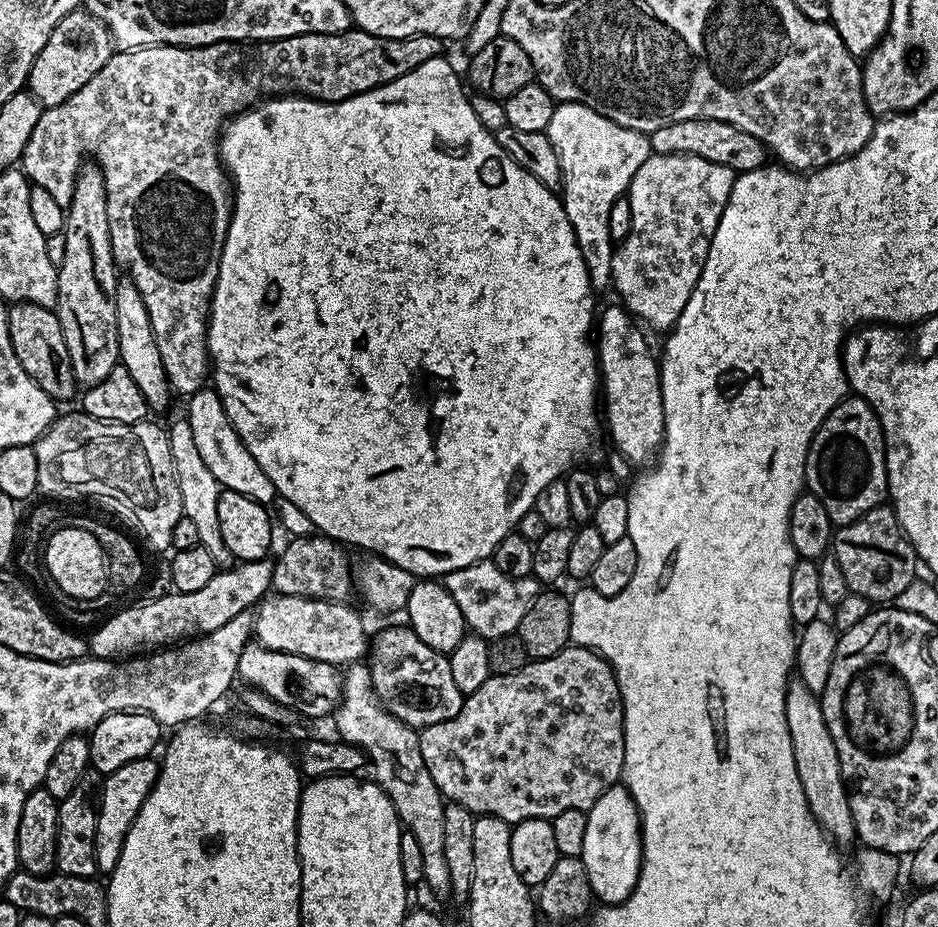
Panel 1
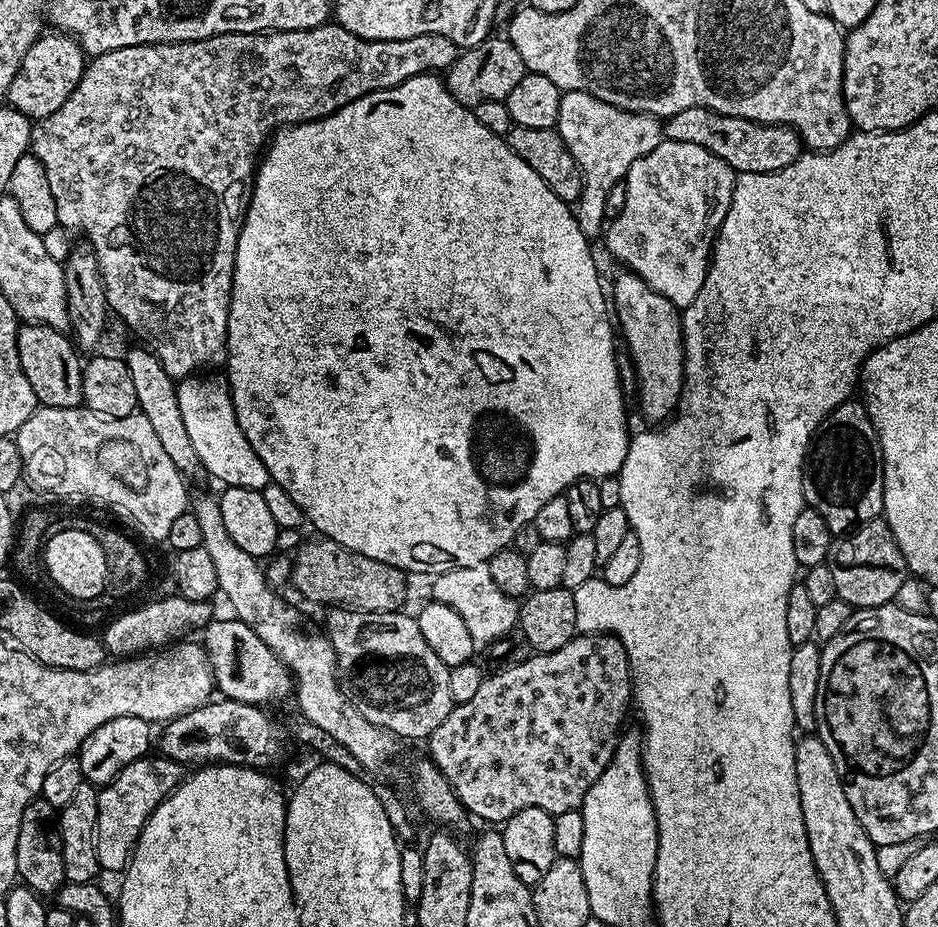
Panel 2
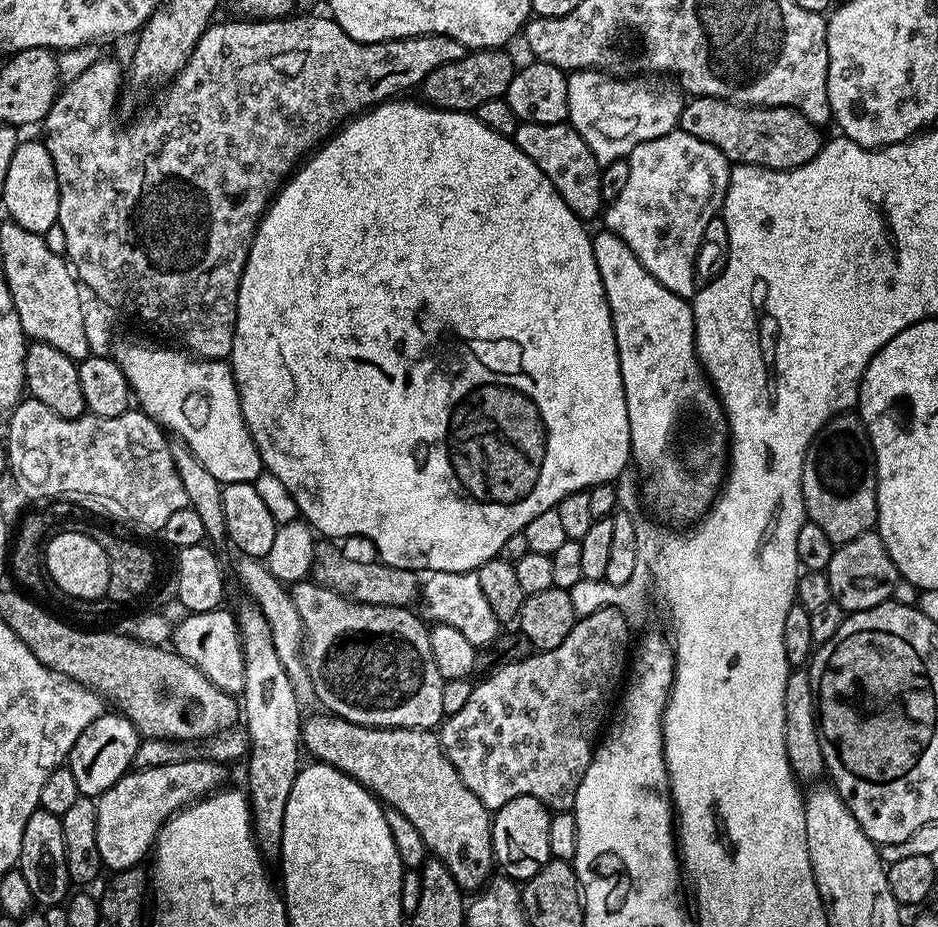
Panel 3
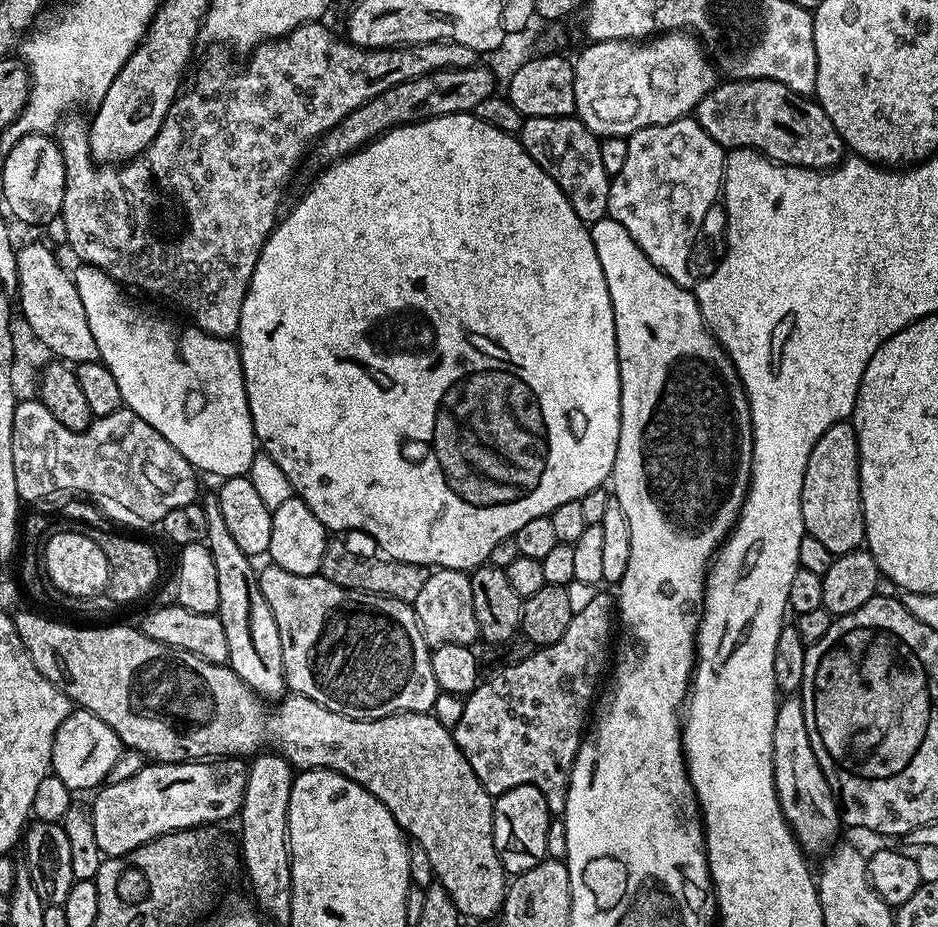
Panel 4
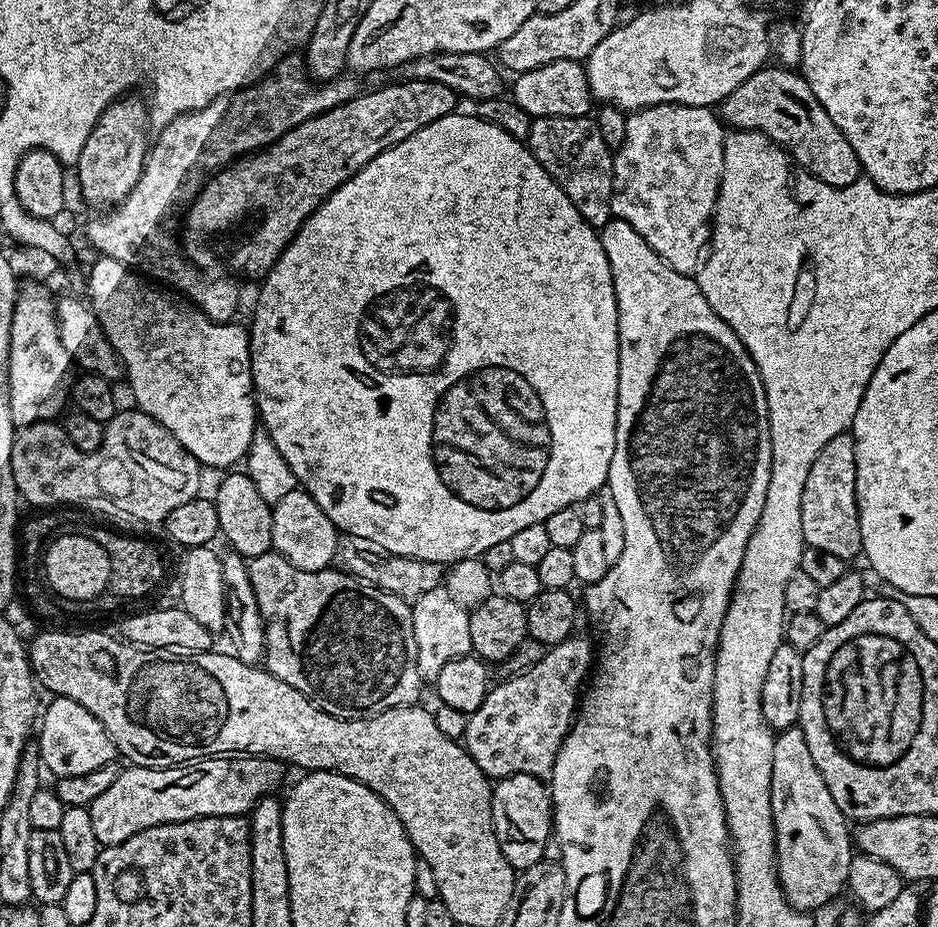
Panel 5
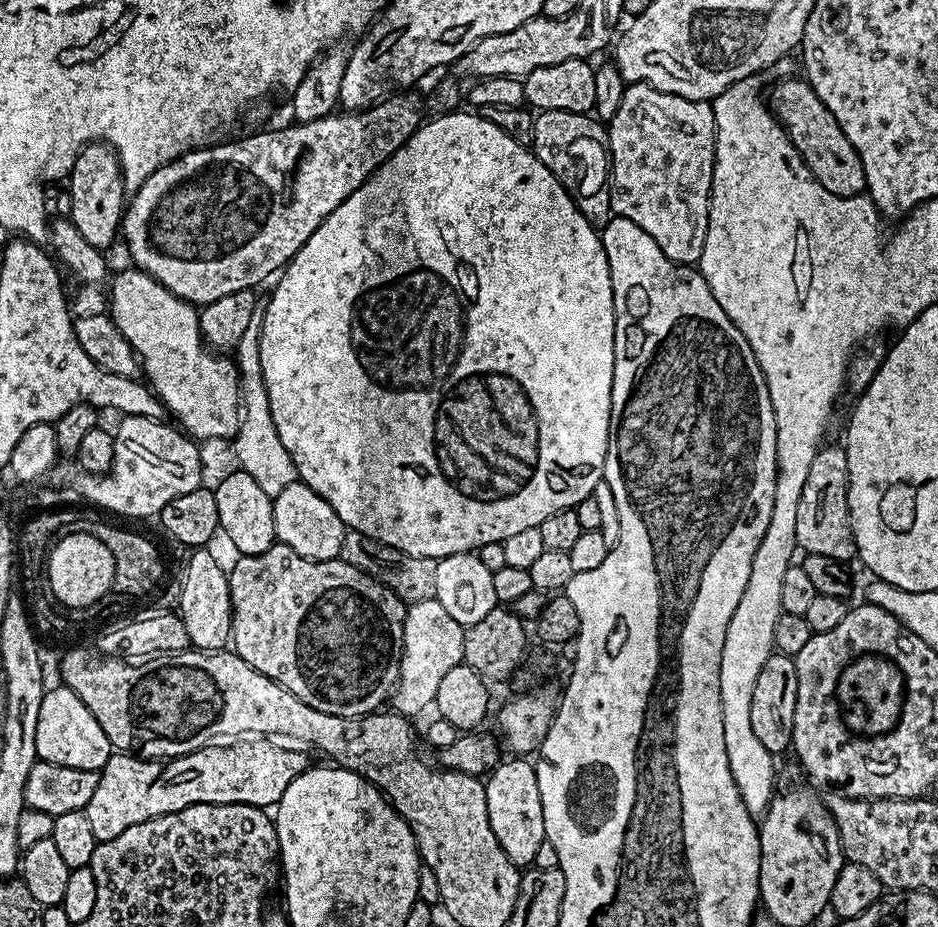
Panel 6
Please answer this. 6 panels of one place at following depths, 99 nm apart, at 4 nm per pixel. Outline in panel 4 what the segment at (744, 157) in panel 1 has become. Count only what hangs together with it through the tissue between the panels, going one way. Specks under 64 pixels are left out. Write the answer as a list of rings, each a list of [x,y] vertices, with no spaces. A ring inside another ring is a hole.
[[[720,82],[694,109],[695,119],[725,150],[759,150],[770,160],[800,170],[831,170],[846,153],[844,139],[815,99],[799,96],[782,82]]]

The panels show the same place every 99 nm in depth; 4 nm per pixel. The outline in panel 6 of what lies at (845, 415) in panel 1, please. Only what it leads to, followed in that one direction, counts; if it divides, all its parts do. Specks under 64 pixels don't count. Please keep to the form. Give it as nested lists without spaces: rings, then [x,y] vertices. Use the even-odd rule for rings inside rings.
[[[839,443],[830,444],[821,447],[814,454],[814,462],[810,462],[810,475],[806,477],[806,486],[802,486],[802,498],[798,502],[796,543],[801,553],[822,554],[848,562],[856,556],[848,509],[848,463],[846,450]]]

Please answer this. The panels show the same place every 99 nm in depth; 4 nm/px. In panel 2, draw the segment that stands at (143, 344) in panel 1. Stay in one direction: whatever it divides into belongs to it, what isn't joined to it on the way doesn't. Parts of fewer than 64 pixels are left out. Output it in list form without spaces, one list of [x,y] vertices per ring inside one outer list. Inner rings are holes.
[[[136,346],[126,353],[130,378],[134,381],[134,394],[139,415],[150,421],[154,435],[160,439],[170,462],[179,470],[180,475],[189,481],[205,479],[204,463],[198,458],[198,450],[194,450],[194,442],[190,442],[190,434],[186,430],[186,422],[182,422],[182,410],[178,410],[177,381],[172,379],[166,370],[162,370],[162,362],[147,347]]]

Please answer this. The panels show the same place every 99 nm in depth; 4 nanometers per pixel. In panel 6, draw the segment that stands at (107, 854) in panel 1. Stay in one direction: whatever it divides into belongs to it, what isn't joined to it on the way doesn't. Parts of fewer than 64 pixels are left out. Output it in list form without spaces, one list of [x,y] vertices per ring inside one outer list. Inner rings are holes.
[[[240,738],[235,742],[210,744],[207,748],[200,748],[185,756],[169,758],[163,763],[131,754],[114,754],[108,759],[106,766],[100,769],[98,788],[83,812],[86,818],[90,818],[94,838],[99,842],[118,838],[122,830],[138,822],[177,812],[191,804],[249,804],[255,808],[271,809],[282,798],[282,794],[286,794],[286,786],[290,786],[290,782],[294,782],[298,774],[307,772],[310,767],[307,751],[297,750],[295,747],[283,748],[280,744],[283,743],[272,738]]]

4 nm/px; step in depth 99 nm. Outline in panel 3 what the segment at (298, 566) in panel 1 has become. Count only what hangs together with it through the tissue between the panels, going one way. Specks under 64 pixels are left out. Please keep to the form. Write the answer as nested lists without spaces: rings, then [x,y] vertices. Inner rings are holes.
[[[320,542],[315,545],[311,579],[324,588],[334,590],[339,596],[347,600],[357,600],[359,604],[373,604],[374,606],[394,606],[408,608],[419,601],[422,596],[422,580],[417,573],[368,560],[355,560],[344,552],[335,548],[335,543]]]

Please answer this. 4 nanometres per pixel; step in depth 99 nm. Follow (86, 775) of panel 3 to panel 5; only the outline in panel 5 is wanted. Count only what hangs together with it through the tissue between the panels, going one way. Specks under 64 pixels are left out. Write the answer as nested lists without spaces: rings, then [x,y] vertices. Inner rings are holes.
[[[57,696],[49,701],[48,709],[45,712],[43,709],[38,720],[38,747],[40,763],[47,771],[49,768],[53,772],[53,777],[90,774],[114,760],[117,751],[110,734],[106,734],[102,722],[98,722],[98,718],[94,718],[86,706],[78,706],[78,702],[65,696]]]

